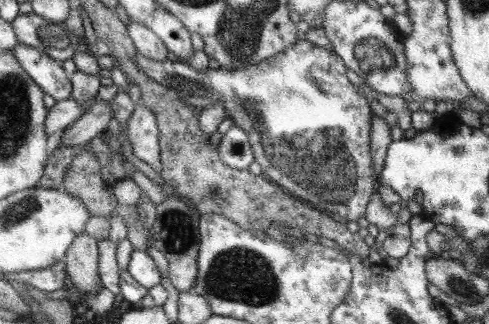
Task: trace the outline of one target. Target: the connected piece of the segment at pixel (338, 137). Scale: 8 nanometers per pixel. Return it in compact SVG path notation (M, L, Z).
M300 40L276 57L240 70L218 68L196 71L186 62L175 59L156 62L136 51L136 67L154 82L177 92L185 103L193 107L208 108L222 103L227 116L247 133L255 161L261 165L262 174L271 174L296 196L310 202L314 208L339 214L355 227L357 220L364 218L367 206L374 196L376 186L372 177L372 156L370 155L370 124L368 124L368 102L359 95L357 87L347 78L346 64L333 50L315 46L308 40Z

